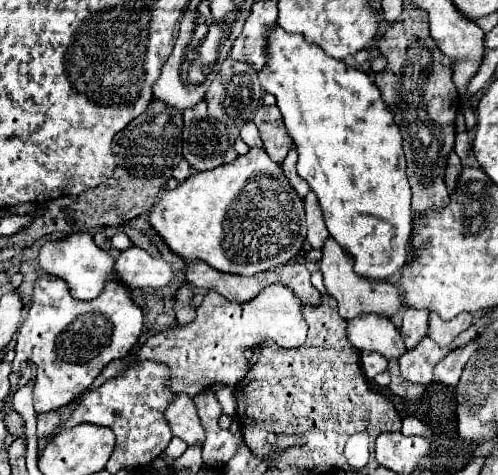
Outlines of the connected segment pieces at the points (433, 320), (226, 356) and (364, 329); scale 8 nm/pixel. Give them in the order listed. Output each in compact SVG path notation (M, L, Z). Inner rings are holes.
M431 312L429 338L433 338L439 346L449 346L471 324L473 324L473 316L469 312L463 312L463 314L455 316L453 320L441 320L441 316L437 312Z
M271 284L265 290L261 290L259 296L255 296L249 302L229 302L217 292L207 292L203 304L197 310L195 322L187 326L177 326L165 332L159 332L151 336L139 350L137 356L129 356L125 360L111 362L97 382L93 382L91 388L101 386L109 378L117 376L133 358L139 360L155 360L165 362L171 366L171 390L183 392L187 396L195 396L201 390L211 388L217 382L223 382L227 386L235 387L239 380L247 374L245 370L245 348L253 348L261 340L279 340L279 346L283 348L297 348L307 338L307 324L301 314L301 300L295 296L295 292L285 284Z
M375 314L357 316L355 320L347 322L347 334L349 342L353 342L353 346L359 352L365 354L377 352L385 360L401 358L401 354L407 350L399 330L393 326L389 318L383 316Z

